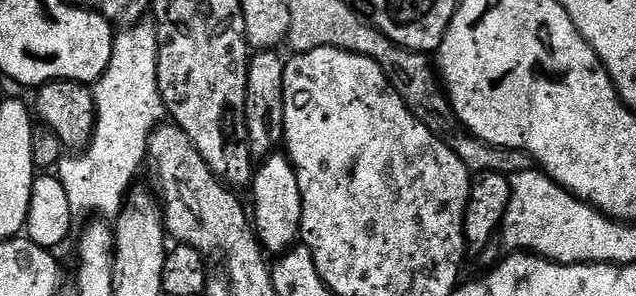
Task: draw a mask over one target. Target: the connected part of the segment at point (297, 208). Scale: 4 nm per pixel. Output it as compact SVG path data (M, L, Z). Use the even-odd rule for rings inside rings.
M271 154L265 157L254 173L253 188L252 223L258 234L259 244L270 254L285 254L291 251L302 230L302 195L298 175L294 172L290 157L285 154Z

